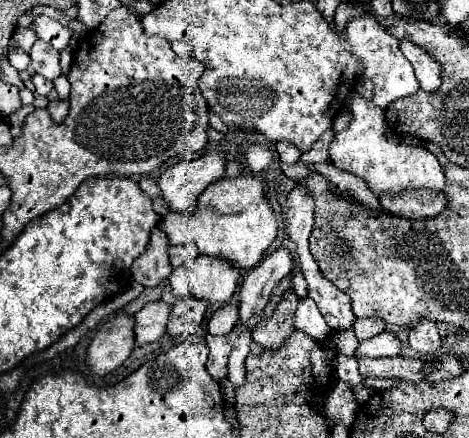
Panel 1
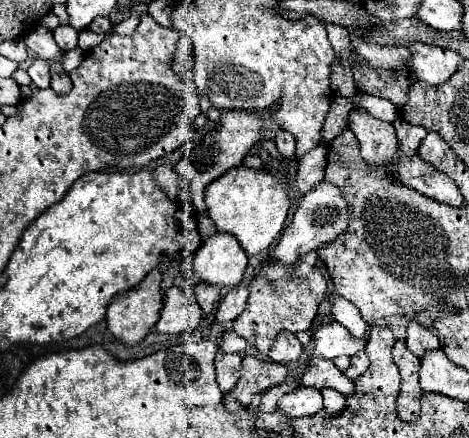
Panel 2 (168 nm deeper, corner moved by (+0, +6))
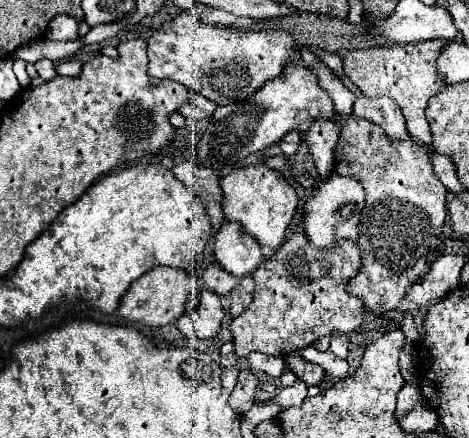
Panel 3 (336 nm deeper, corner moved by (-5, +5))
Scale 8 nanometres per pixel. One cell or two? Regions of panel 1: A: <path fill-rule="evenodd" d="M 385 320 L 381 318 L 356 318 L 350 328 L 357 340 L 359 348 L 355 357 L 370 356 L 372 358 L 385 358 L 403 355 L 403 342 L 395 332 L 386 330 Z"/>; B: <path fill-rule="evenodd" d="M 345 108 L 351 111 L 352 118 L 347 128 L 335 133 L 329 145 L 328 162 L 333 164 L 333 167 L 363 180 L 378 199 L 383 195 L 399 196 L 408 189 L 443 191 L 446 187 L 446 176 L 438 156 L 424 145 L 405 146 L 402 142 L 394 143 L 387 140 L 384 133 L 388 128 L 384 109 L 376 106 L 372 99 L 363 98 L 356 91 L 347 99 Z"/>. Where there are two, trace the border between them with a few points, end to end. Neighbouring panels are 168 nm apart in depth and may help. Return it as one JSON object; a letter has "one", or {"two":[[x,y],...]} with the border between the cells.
{"A":{"two":[[385,329],[369,339],[360,341]]},"B":"one"}

